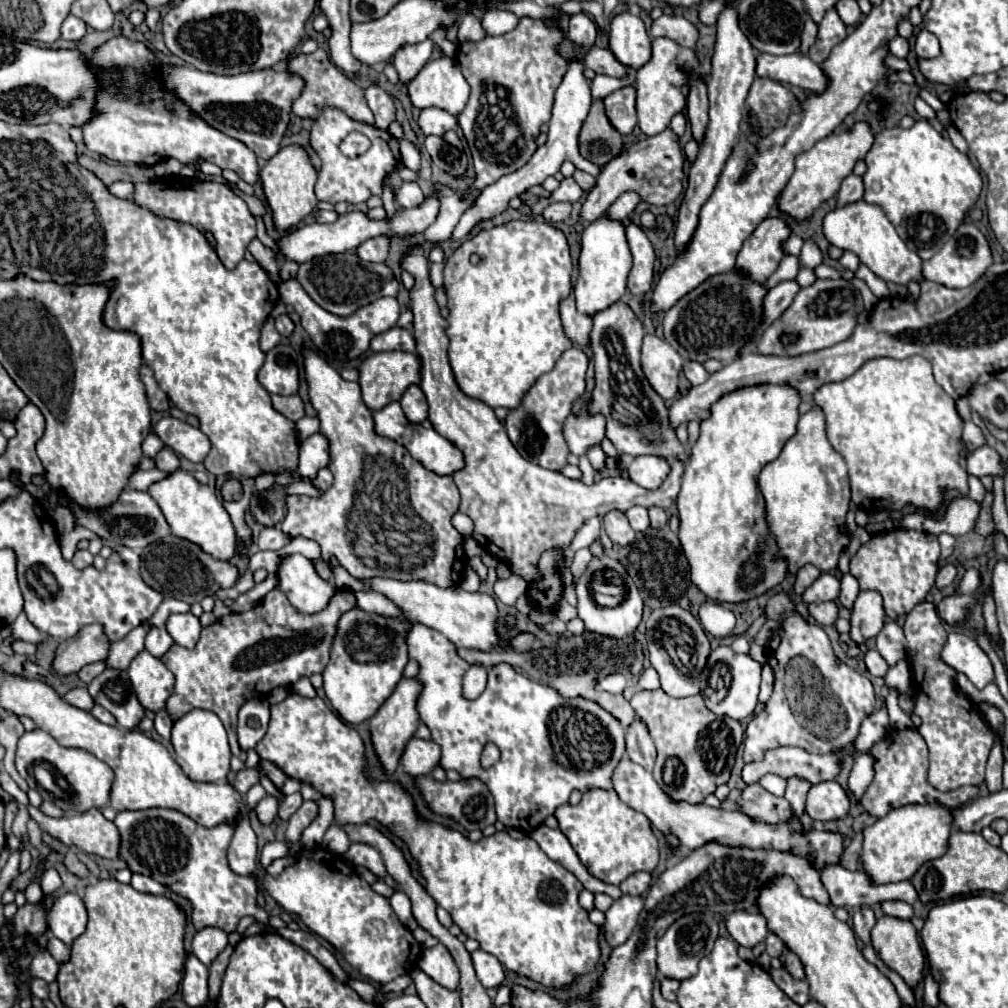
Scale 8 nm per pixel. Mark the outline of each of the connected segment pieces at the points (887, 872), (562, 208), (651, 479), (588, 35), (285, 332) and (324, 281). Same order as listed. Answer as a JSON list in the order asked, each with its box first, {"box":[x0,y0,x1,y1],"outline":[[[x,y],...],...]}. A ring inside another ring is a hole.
[{"box":[862,803,952,883],"outline":[[[940,803],[904,805],[878,819],[864,829],[862,867],[872,875],[874,883],[896,883],[910,879],[926,861],[938,859],[948,849],[948,837],[952,833],[952,811]]]},{"box":[542,203,572,225],"outline":[[[552,203],[550,207],[544,209],[542,217],[552,223],[552,225],[558,225],[558,223],[566,223],[570,219],[570,211],[572,211],[572,205],[570,203]]]},{"box":[628,455,670,489],"outline":[[[652,455],[636,457],[628,465],[630,481],[644,489],[658,489],[668,473],[670,473],[668,461],[660,457],[652,457]]]},{"box":[568,13,596,47],"outline":[[[576,13],[570,15],[570,27],[568,27],[568,39],[572,39],[574,43],[584,47],[592,47],[594,39],[596,39],[596,23],[594,19],[590,19],[590,15],[586,13]]]},{"box":[274,315,294,337],"outline":[[[280,315],[280,317],[276,317],[274,323],[276,323],[276,331],[278,331],[282,337],[290,337],[290,333],[294,331],[294,323],[290,321],[288,315]]]},{"box":[296,251,398,317],"outline":[[[344,251],[338,255],[324,255],[316,257],[308,263],[302,263],[298,269],[296,277],[304,291],[326,311],[338,315],[338,317],[348,317],[356,309],[376,301],[378,297],[396,297],[398,295],[398,281],[390,267],[386,263],[368,263],[362,261],[354,251]]]}]

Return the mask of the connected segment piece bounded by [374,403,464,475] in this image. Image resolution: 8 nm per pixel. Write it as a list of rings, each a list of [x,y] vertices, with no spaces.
[[[390,403],[388,407],[384,407],[380,411],[374,411],[374,423],[376,421],[378,421],[378,427],[376,427],[378,435],[396,439],[396,443],[404,445],[410,451],[410,455],[414,459],[418,459],[432,473],[436,473],[436,475],[452,475],[454,471],[458,471],[458,469],[464,467],[464,455],[462,455],[462,451],[456,445],[452,445],[448,439],[444,439],[440,433],[436,433],[434,429],[424,429],[422,425],[410,423],[406,419],[400,403]]]

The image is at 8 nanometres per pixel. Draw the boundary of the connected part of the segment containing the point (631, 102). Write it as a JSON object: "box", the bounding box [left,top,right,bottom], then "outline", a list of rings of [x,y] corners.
{"box":[604,87,638,135],"outline":[[[624,87],[614,91],[604,99],[606,117],[610,119],[612,127],[620,135],[632,135],[638,119],[636,119],[636,89]]]}

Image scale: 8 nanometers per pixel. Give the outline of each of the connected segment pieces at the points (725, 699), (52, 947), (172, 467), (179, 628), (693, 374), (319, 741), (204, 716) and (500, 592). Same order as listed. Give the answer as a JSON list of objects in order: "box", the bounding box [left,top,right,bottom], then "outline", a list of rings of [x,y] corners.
[{"box":[700,645,762,721],"outline":[[[718,645],[708,657],[708,667],[704,667],[704,675],[700,675],[700,683],[704,683],[704,687],[700,687],[700,693],[706,707],[716,715],[726,715],[736,721],[752,715],[758,703],[760,671],[762,665],[750,655],[738,655],[728,645]]]},{"box":[47,936,70,964],"outline":[[[54,936],[48,939],[47,950],[59,964],[68,961],[70,958],[70,947]]]},{"box":[154,447,180,473],"outline":[[[164,447],[154,459],[156,459],[156,467],[160,471],[166,471],[166,473],[172,473],[172,471],[176,471],[180,467],[180,459],[170,447]]]},{"box":[166,613,202,649],"outline":[[[192,613],[170,615],[166,621],[166,629],[172,635],[174,643],[178,643],[186,649],[194,649],[194,645],[198,643],[200,631],[202,631],[198,617],[194,617]]]},{"box":[684,361,708,385],"outline":[[[686,361],[684,363],[684,375],[692,385],[700,385],[708,379],[708,371],[698,361]]]},{"box":[256,693,600,989],"outline":[[[290,693],[284,701],[270,707],[270,713],[270,727],[264,739],[260,739],[256,745],[260,759],[274,763],[288,777],[310,783],[324,797],[330,797],[334,801],[336,825],[362,825],[362,819],[374,819],[398,839],[402,839],[412,859],[418,863],[418,871],[426,879],[426,893],[452,915],[454,923],[466,937],[476,939],[484,951],[496,955],[506,969],[538,981],[546,989],[572,985],[578,977],[594,971],[596,963],[600,961],[600,927],[588,919],[588,911],[578,903],[578,893],[584,887],[570,871],[564,871],[560,863],[552,861],[534,839],[514,839],[502,831],[480,841],[470,841],[460,831],[440,823],[424,821],[416,815],[412,795],[400,783],[368,779],[364,771],[366,747],[360,733],[348,723],[342,723],[342,719],[332,709],[328,709],[320,697],[308,699],[298,693]]]},{"box":[171,709,230,781],"outline":[[[192,709],[188,715],[180,717],[174,723],[171,731],[171,743],[174,748],[176,763],[182,767],[182,771],[192,779],[192,781],[220,781],[226,779],[230,771],[230,747],[228,747],[228,737],[222,721],[218,719],[216,713],[204,711],[204,709]]]},{"box":[494,575,528,605],"outline":[[[510,575],[508,579],[494,583],[494,593],[504,605],[514,605],[516,599],[526,593],[526,589],[528,583],[524,583],[524,579],[520,579],[518,575]]]}]

